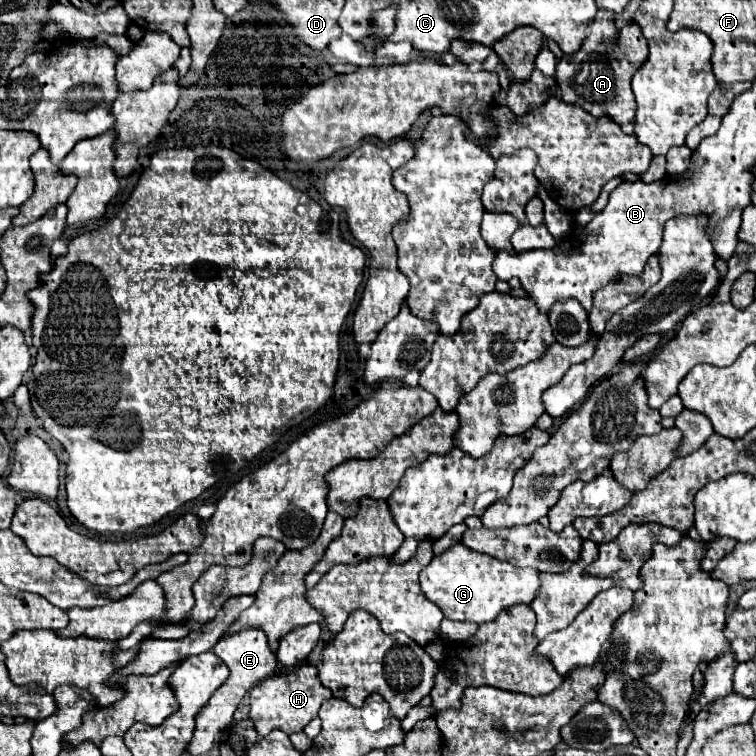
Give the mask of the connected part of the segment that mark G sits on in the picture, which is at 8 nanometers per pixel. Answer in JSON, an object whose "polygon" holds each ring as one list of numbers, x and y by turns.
{"polygon":[[459,542,455,546,451,546,447,552,443,552,441,556,435,556,431,560,431,564,427,568,423,568,419,580,421,580,421,588,423,588,423,594,427,596,427,600,437,604,439,610,447,618,461,620,461,622,475,622,475,624,495,620,495,616,499,616,499,612,503,608,509,608,513,604,531,604,531,600,535,600,535,596,539,592,539,572,535,572,533,568,515,568,513,564,471,552,467,546,463,546]]}

